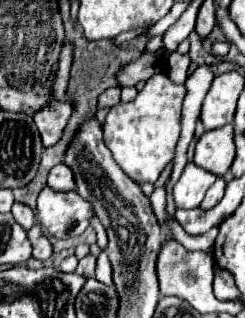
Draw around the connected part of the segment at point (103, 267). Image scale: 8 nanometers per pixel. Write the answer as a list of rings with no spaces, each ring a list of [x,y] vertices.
[[[104,251],[98,255],[96,279],[102,281],[102,283],[106,283],[106,285],[112,285],[112,267],[110,267],[110,261],[108,261],[108,257],[106,257]]]

